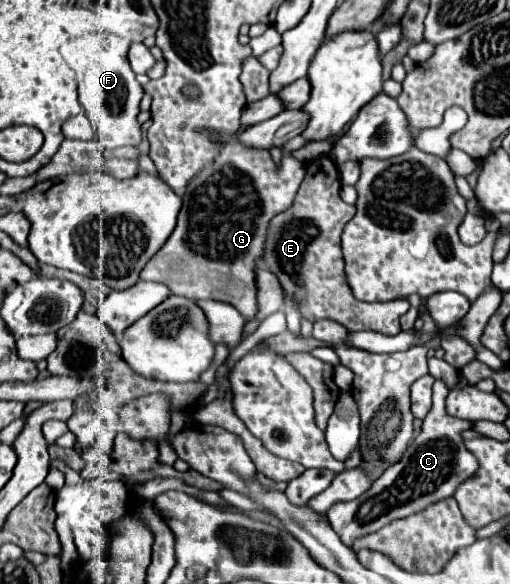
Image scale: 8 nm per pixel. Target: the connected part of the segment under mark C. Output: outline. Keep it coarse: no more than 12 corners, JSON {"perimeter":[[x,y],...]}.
{"perimeter":[[443,382],[403,458],[327,512],[345,546],[421,512],[477,470]]}

